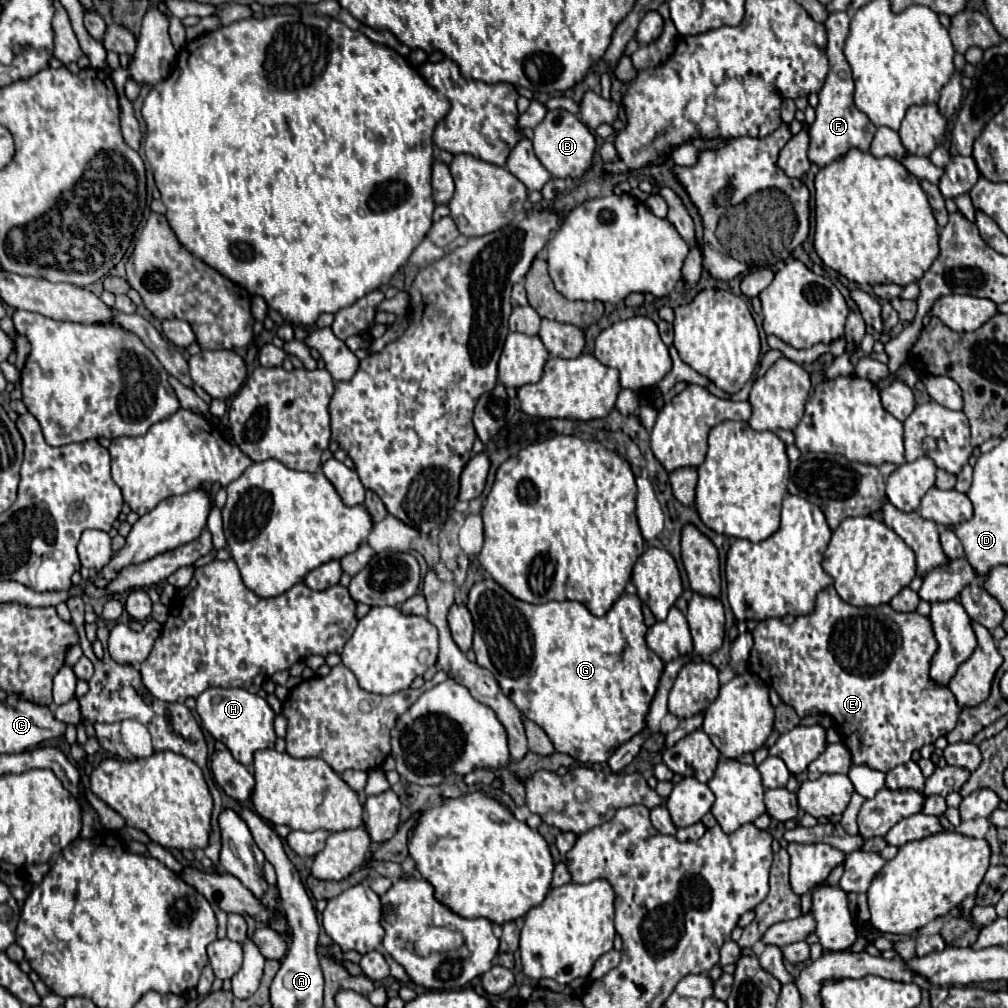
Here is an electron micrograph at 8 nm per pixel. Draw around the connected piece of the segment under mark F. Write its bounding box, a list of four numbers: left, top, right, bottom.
[808,12,876,166]

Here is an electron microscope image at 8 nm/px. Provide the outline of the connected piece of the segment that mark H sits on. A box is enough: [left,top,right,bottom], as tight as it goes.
[196,688,274,764]

